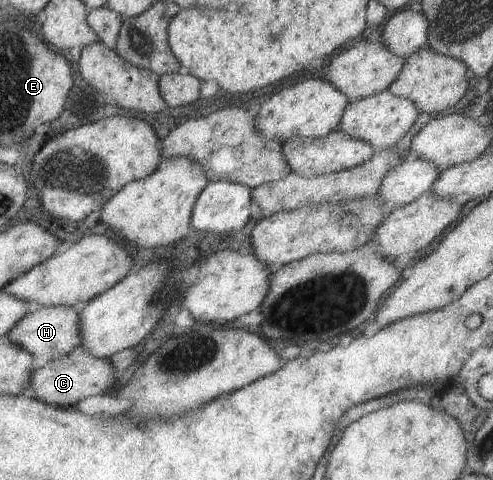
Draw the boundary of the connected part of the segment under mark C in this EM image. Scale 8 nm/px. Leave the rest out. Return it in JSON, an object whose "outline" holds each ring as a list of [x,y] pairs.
{"outline":[[[76,345],[59,359],[50,360],[42,367],[34,368],[29,376],[27,395],[44,404],[59,407],[74,407],[87,396],[110,391],[116,372],[107,359],[96,359],[80,345]]]}

